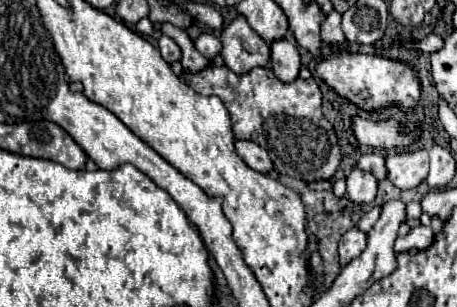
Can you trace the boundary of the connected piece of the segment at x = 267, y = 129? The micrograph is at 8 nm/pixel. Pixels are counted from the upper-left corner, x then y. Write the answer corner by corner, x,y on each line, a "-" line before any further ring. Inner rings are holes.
214,64
196,74
184,72
180,78
200,94
218,96
230,114
234,136
240,140
256,142
258,146
268,150
268,156
278,174
300,178
304,182
316,182
330,180
338,170
342,152
336,140
334,126
326,122
322,114
322,94
314,78
296,78
294,82
286,84
278,80
270,68
254,68
242,76
236,76
232,72
230,76
230,70
226,66
216,68

